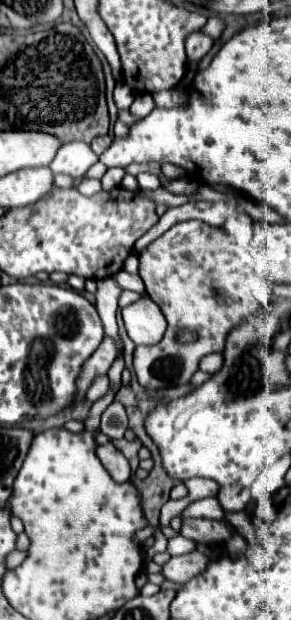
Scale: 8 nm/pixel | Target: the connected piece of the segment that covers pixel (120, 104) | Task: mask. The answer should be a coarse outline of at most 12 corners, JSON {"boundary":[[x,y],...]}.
{"boundary":[[117,83],[113,99],[119,109],[127,109],[135,96],[128,85]]}

